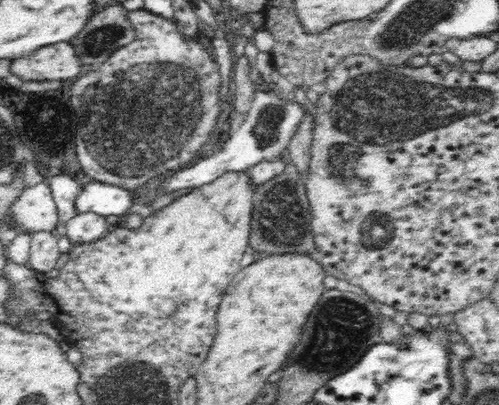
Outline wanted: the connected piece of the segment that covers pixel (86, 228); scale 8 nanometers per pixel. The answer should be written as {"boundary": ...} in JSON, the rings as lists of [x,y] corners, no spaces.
{"boundary":[[[83,212],[70,218],[64,225],[65,233],[71,242],[85,244],[105,236],[113,228],[107,224],[107,216],[95,212]]]}

